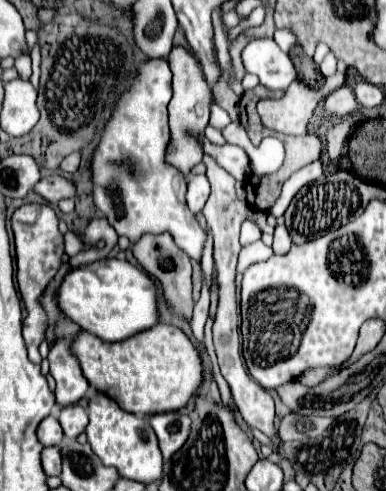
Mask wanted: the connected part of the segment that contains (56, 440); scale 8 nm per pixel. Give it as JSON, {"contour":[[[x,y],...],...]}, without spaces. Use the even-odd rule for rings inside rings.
{"contour":[[[56,416],[44,418],[44,422],[40,422],[36,434],[38,434],[38,438],[40,438],[40,442],[44,446],[60,446],[62,438],[64,438],[62,426],[60,426],[60,422],[58,422]]]}

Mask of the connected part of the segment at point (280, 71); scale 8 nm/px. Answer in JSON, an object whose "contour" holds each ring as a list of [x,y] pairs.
{"contour":[[[250,38],[242,50],[246,72],[256,74],[260,84],[272,90],[286,90],[296,80],[296,70],[290,56],[278,48],[272,38]]]}

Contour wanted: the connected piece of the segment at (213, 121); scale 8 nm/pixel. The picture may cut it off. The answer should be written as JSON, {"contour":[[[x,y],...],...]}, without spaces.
{"contour":[[[214,98],[212,100],[212,106],[210,106],[210,126],[214,126],[216,130],[224,130],[230,122],[230,116],[226,114],[226,110]]]}

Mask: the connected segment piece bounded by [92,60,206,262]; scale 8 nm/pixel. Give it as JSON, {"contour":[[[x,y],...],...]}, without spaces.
{"contour":[[[148,60],[140,66],[140,72],[130,86],[128,92],[120,94],[120,100],[116,104],[114,116],[110,118],[100,146],[94,150],[92,158],[92,174],[94,174],[94,204],[106,214],[108,222],[114,226],[114,230],[120,236],[130,238],[130,242],[140,240],[142,234],[160,234],[170,232],[176,238],[176,244],[196,262],[202,258],[204,242],[206,242],[206,228],[200,226],[196,216],[190,212],[186,204],[186,178],[172,166],[164,162],[164,150],[170,140],[168,130],[168,102],[172,98],[172,86],[170,86],[172,74],[166,60]]]}

